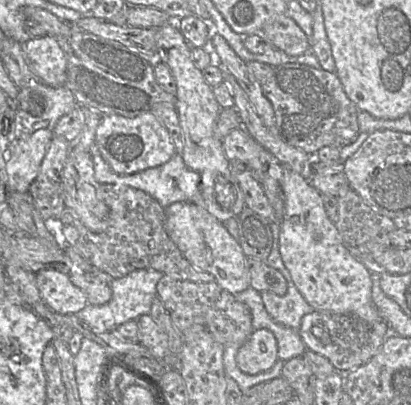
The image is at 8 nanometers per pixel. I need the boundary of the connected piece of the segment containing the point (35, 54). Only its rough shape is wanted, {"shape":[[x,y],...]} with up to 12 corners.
{"shape":[[55,37],[30,39],[24,56],[45,84],[66,85],[68,59]]}

